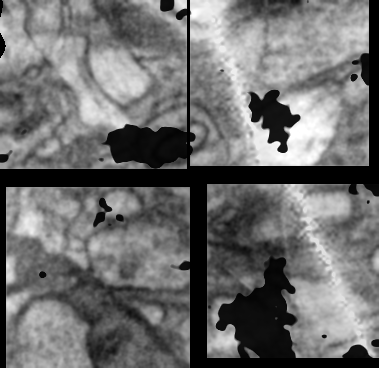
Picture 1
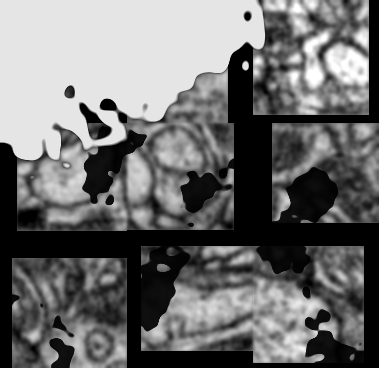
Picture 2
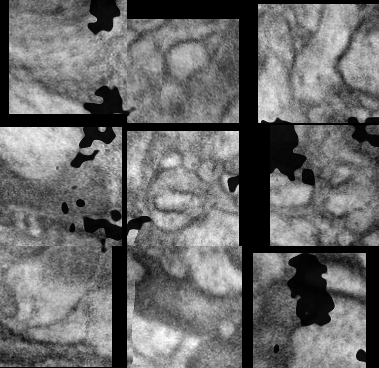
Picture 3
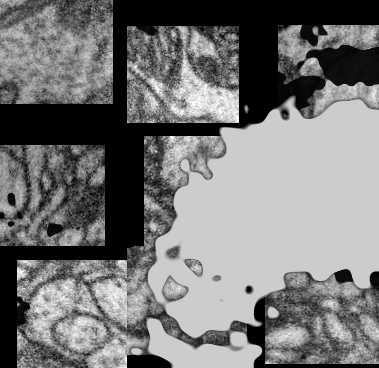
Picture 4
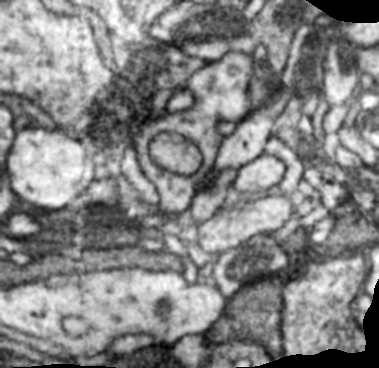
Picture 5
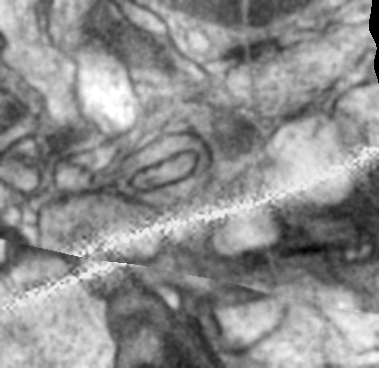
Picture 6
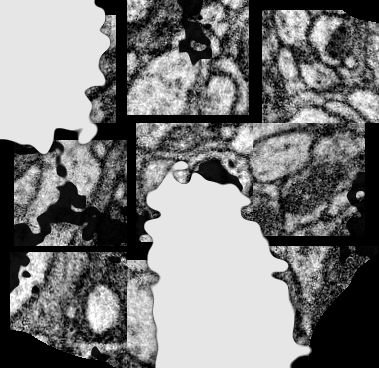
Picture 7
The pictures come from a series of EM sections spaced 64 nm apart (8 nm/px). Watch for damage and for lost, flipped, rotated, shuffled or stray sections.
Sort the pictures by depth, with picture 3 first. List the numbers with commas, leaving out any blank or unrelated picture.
3, 6, 1, 7, 5, 2, 4

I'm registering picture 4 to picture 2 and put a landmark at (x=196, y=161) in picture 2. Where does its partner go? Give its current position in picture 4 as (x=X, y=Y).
(x=59, y=329)

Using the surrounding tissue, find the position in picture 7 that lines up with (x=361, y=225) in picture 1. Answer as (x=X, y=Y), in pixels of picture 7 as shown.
(x=81, y=339)

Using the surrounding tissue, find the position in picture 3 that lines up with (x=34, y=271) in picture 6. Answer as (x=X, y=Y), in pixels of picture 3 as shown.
(x=336, y=283)

